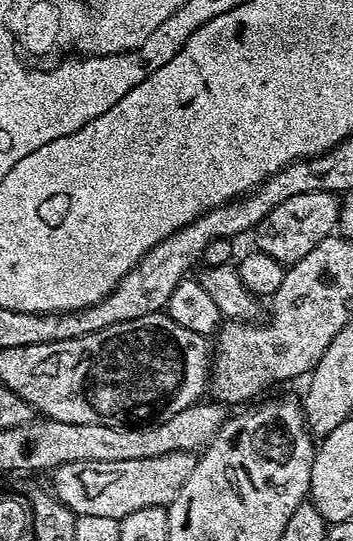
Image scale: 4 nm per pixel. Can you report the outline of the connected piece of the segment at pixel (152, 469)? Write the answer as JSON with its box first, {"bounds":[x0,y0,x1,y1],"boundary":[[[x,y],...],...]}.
{"bounds":[51,451,197,520],"boundary":[[[190,451],[162,453],[160,457],[141,457],[138,461],[74,461],[64,463],[51,472],[51,494],[72,512],[73,516],[110,517],[114,520],[124,519],[128,514],[150,506],[167,508],[169,503],[178,497],[178,489],[186,485],[186,477],[194,473],[197,456]]]}

